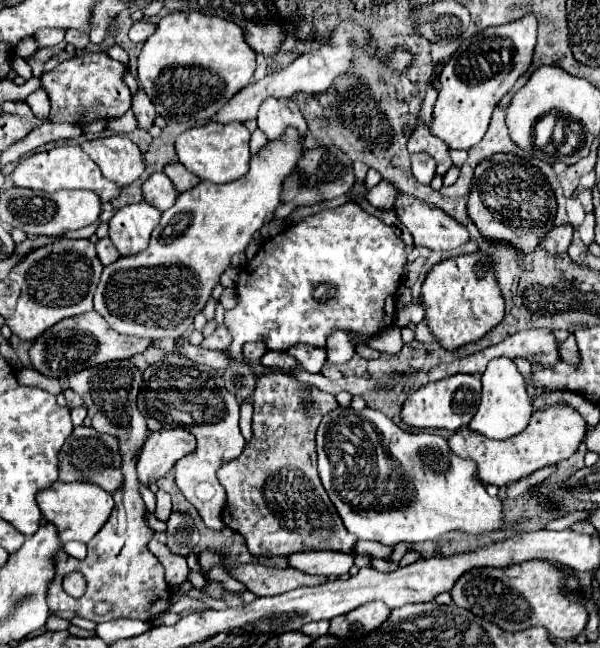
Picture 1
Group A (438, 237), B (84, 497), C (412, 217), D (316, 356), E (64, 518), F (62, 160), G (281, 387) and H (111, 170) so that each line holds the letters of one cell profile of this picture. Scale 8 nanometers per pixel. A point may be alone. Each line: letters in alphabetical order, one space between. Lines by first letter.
A C
B E
D
F
G
H

